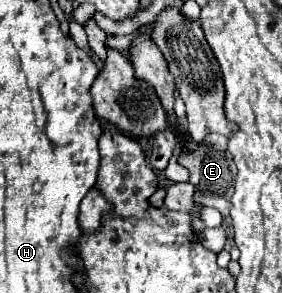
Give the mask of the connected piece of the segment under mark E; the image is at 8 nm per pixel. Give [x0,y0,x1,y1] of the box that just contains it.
[177,133,237,217]

